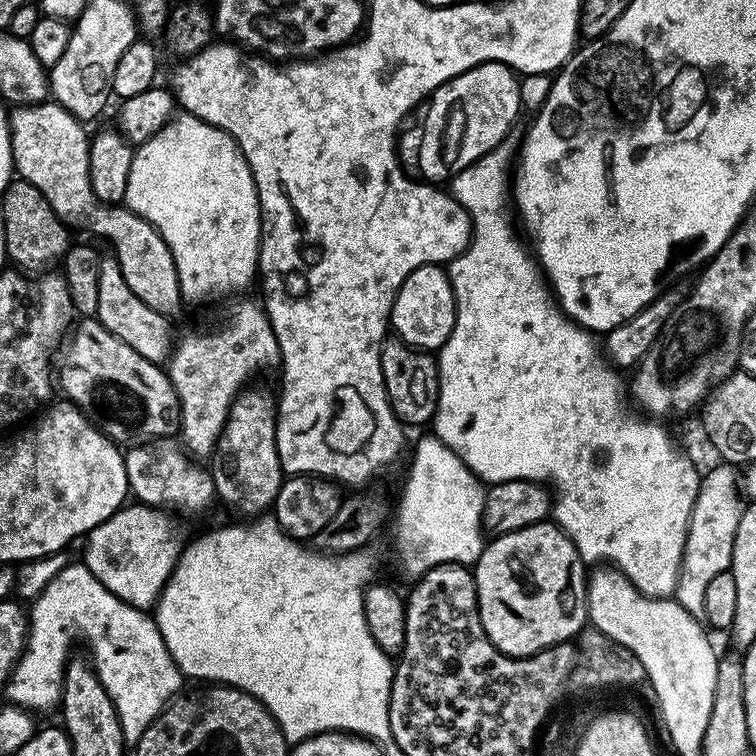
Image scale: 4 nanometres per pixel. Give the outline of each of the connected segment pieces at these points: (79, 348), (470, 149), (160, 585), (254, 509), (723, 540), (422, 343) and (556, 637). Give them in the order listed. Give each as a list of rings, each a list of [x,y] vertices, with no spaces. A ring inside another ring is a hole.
[[[95,318],[81,319],[59,349],[58,388],[118,446],[162,440],[180,427],[180,399],[167,371],[142,358],[138,350],[130,350],[122,338],[114,338]]]
[[[484,61],[476,67],[463,69],[453,79],[436,88],[429,97],[425,110],[424,126],[416,156],[421,172],[419,175],[429,183],[444,184],[508,138],[507,134],[514,120],[522,112],[520,80],[508,65]]]
[[[132,502],[123,506],[106,522],[87,533],[82,562],[112,594],[128,605],[149,611],[169,580],[182,551],[177,536],[170,531],[170,520],[163,509]]]
[[[245,387],[233,402],[228,411],[228,421],[224,423],[224,433],[220,435],[210,460],[219,501],[237,508],[244,518],[256,518],[267,513],[275,505],[278,490],[286,479],[276,445],[277,397],[252,387]]]
[[[718,463],[717,468],[706,471],[700,478],[700,489],[692,502],[688,530],[684,534],[684,557],[676,573],[674,598],[692,616],[703,617],[706,586],[718,574],[729,571],[734,554],[734,534],[742,511],[742,497],[738,487],[738,472],[733,465]]]
[[[438,264],[418,266],[418,270],[414,270],[414,274],[410,274],[406,282],[402,282],[394,298],[390,328],[395,339],[410,345],[411,348],[435,353],[443,348],[450,338],[455,321],[456,295],[451,282],[448,281],[447,271],[442,270]]]
[[[552,522],[528,525],[489,539],[484,552],[476,559],[474,575],[480,621],[492,645],[508,656],[523,658],[556,644],[567,644],[573,639],[571,636],[579,637],[589,623],[588,586],[583,563],[580,549]]]

